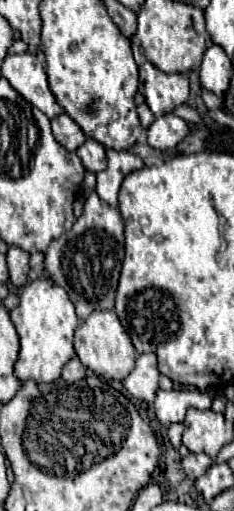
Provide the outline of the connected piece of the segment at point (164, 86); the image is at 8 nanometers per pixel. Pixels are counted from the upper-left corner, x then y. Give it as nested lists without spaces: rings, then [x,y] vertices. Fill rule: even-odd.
[[[133,42],[133,58],[139,69],[139,88],[155,116],[175,110],[189,100],[189,80],[185,74],[165,74],[155,70],[155,66],[143,56],[137,42]]]

